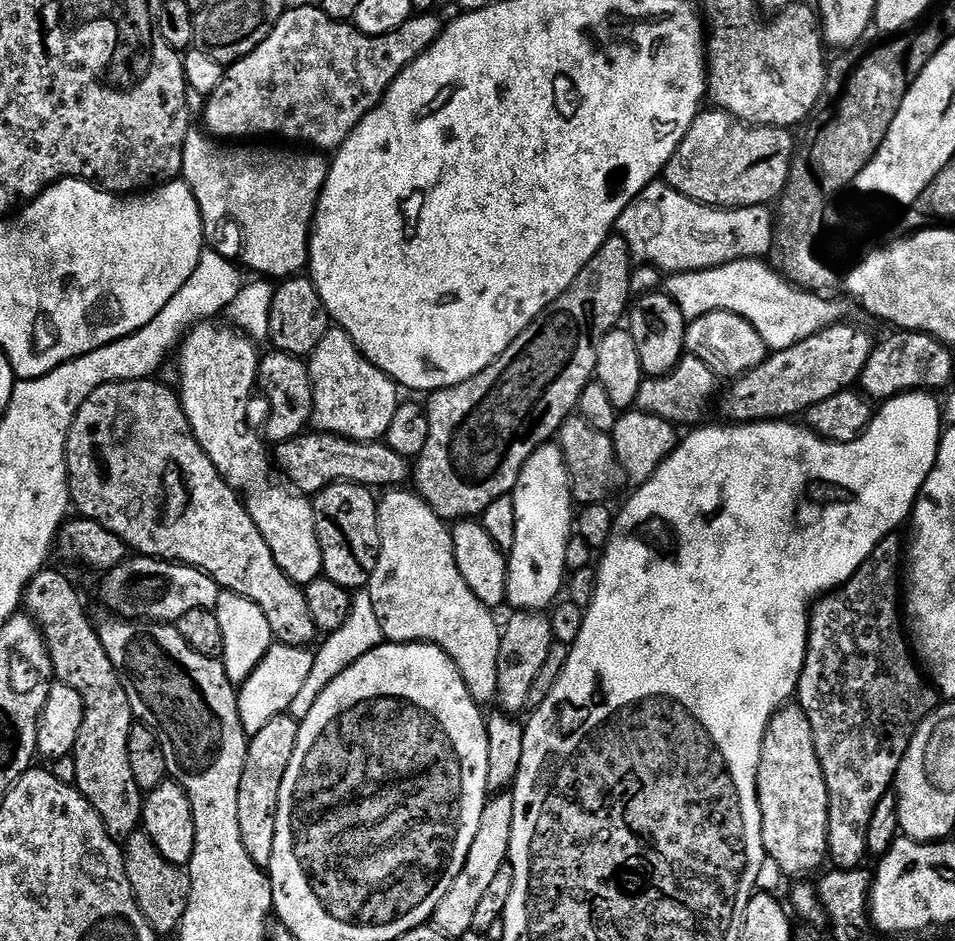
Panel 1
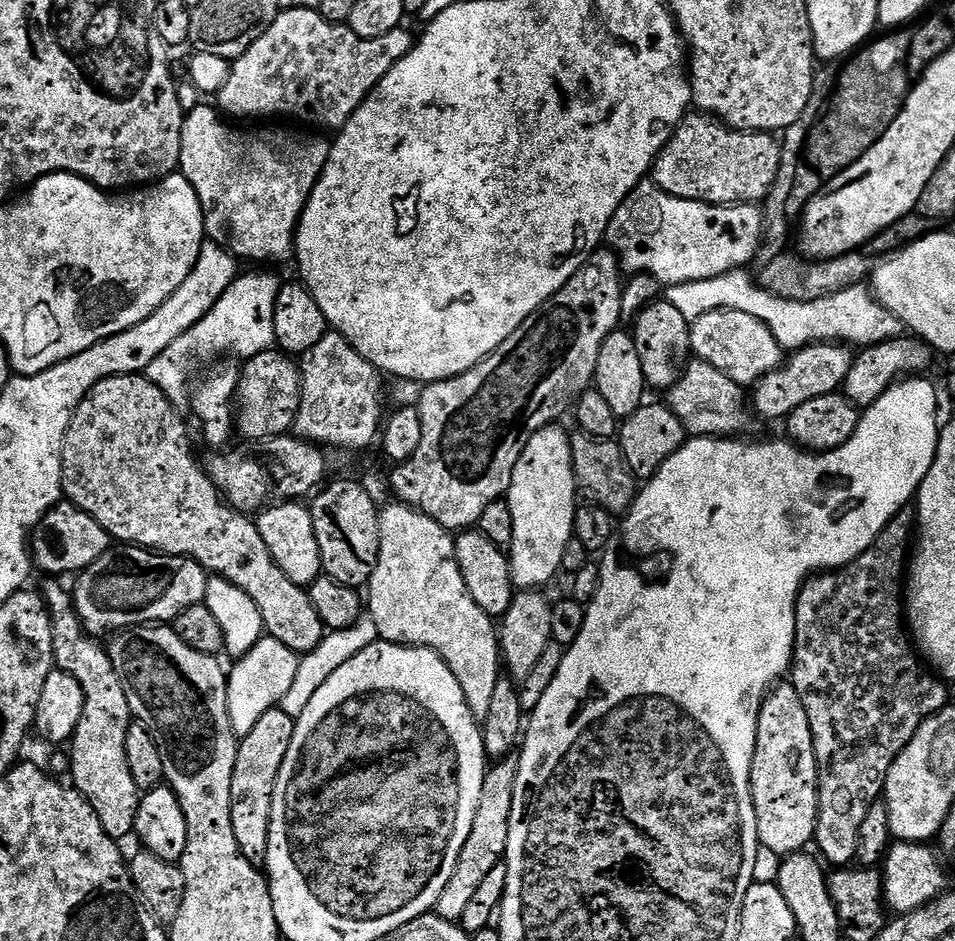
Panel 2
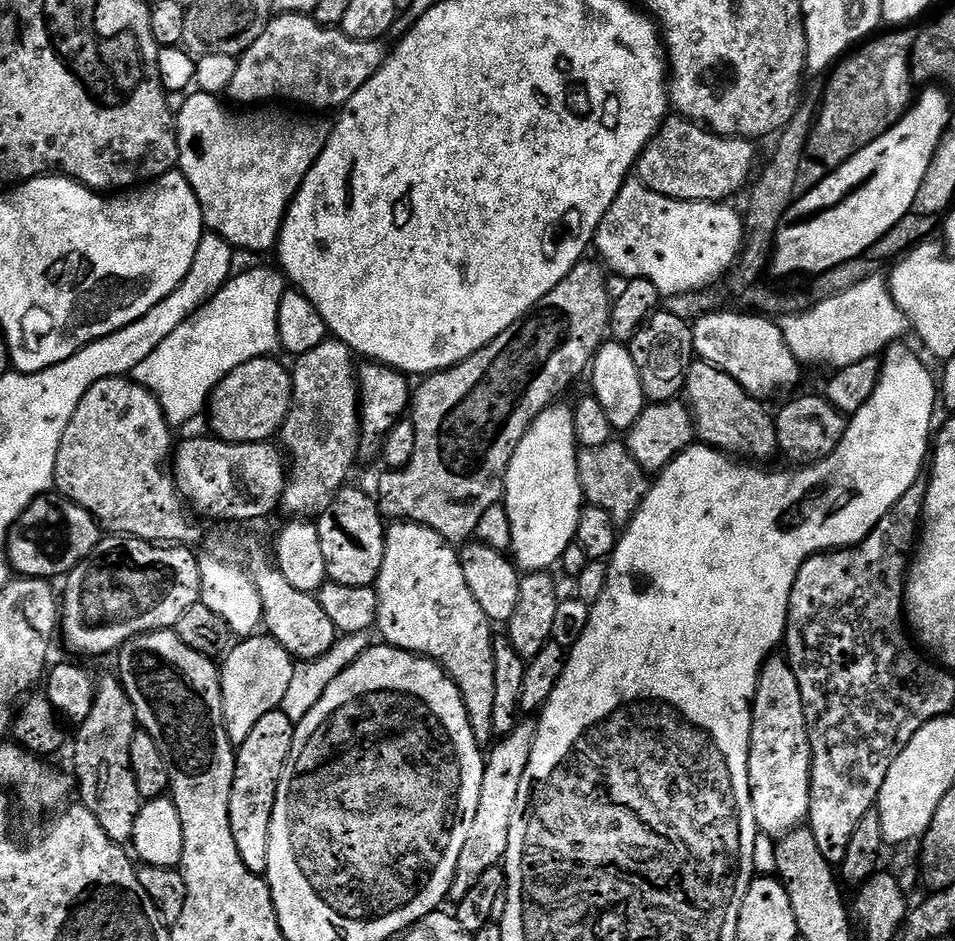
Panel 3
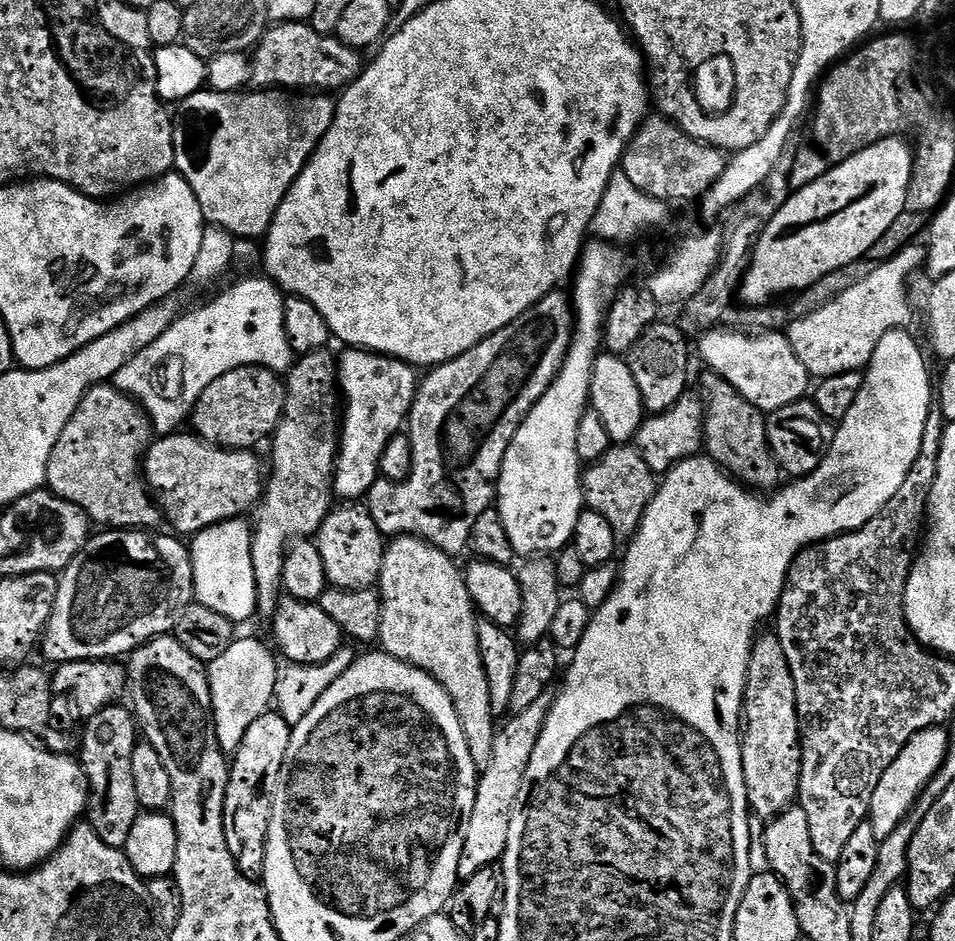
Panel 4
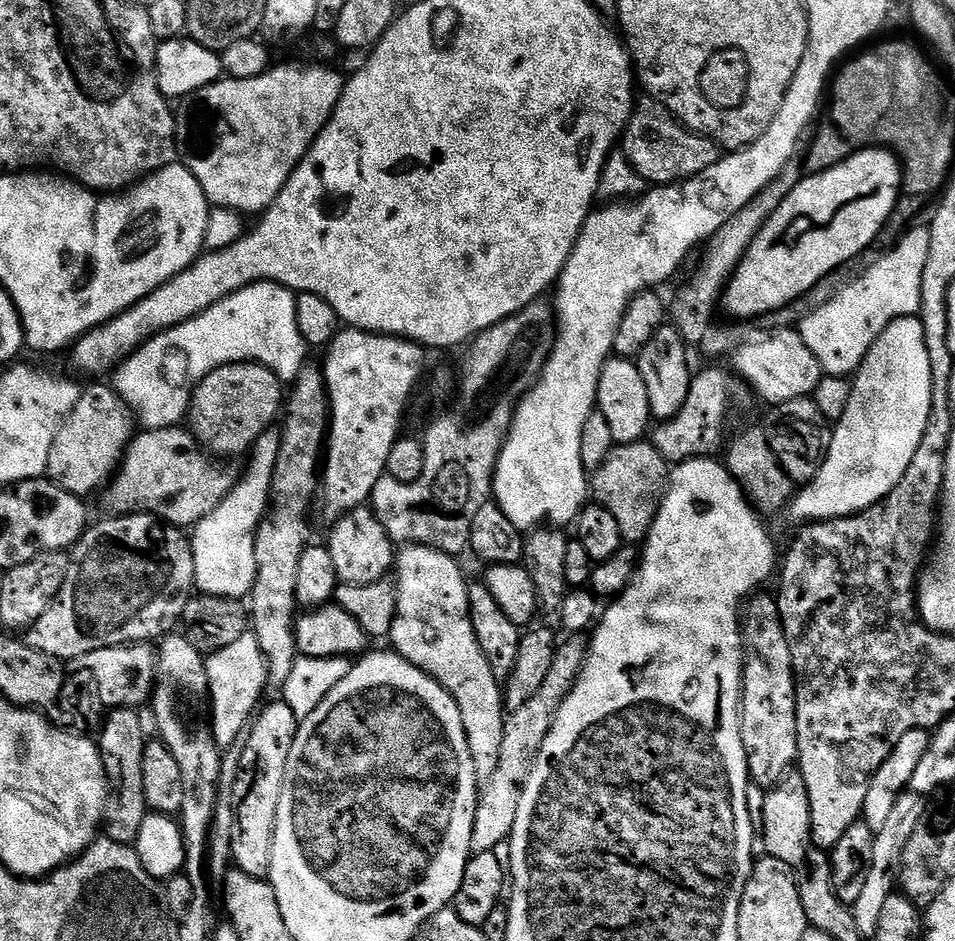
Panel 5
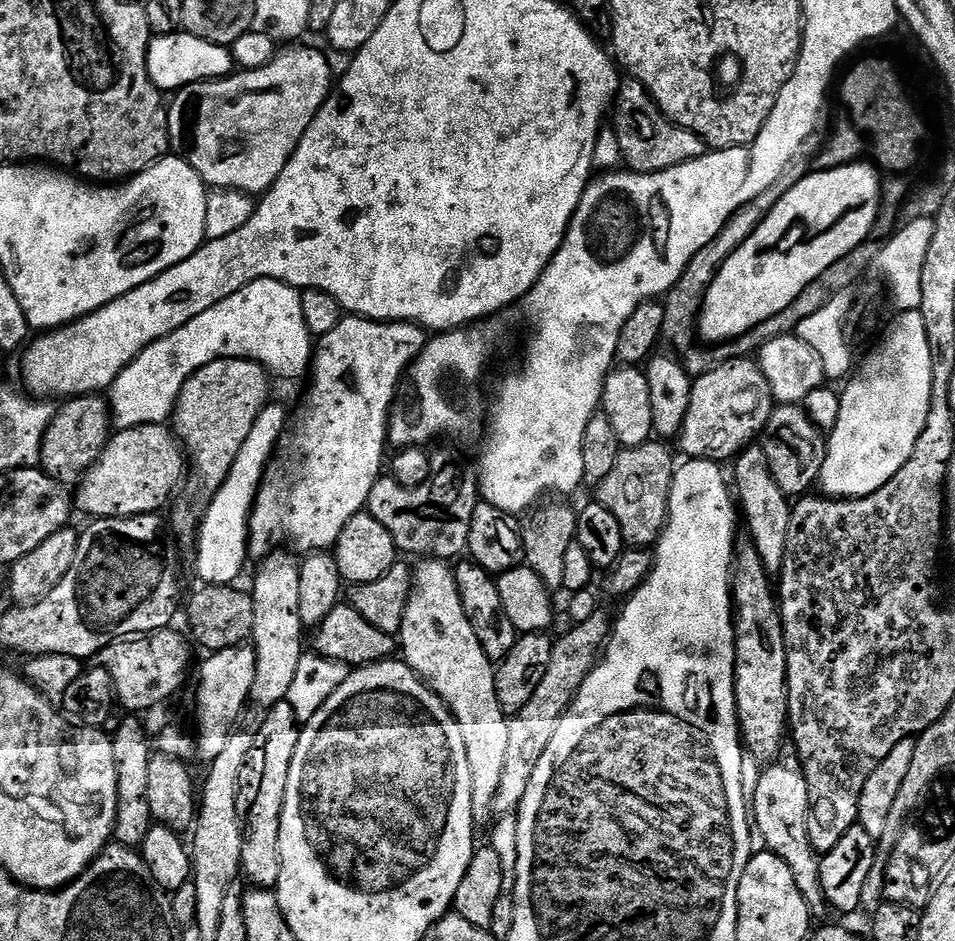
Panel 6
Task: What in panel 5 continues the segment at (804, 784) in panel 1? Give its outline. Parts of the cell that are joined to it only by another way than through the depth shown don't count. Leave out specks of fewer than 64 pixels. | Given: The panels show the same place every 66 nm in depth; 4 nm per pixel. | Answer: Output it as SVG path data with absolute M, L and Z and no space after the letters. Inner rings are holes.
M756 594L751 597L750 603L746 608L746 619L742 624L744 633L744 680L740 683L740 733L742 734L742 746L746 750L746 758L748 759L748 775L751 783L756 784L763 790L771 790L781 783L793 771L794 765L797 763L798 756L798 725L795 722L795 672L794 658L790 658L790 644L786 642L786 634L784 633L784 623L780 621L780 606L775 599L772 600L768 596L760 596Z

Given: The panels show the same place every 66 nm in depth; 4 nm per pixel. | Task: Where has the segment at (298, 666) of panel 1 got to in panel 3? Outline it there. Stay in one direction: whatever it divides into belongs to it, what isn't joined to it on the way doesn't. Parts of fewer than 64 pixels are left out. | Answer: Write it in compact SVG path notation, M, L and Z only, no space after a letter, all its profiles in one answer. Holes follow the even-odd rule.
M253 634L237 644L223 657L220 668L222 706L226 730L233 746L246 742L246 738L250 738L250 730L258 726L259 720L283 705L286 689L296 669L293 656L273 636Z

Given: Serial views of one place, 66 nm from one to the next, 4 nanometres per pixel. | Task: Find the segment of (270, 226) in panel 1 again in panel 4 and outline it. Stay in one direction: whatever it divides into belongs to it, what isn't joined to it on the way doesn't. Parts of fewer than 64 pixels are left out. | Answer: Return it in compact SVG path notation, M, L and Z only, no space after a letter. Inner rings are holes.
M274 88L248 91L201 90L180 101L180 113L174 116L174 146L175 171L183 176L190 190L194 190L194 198L198 198L205 221L217 228L225 228L237 238L245 236L252 240L255 236L267 236L274 214L278 206L282 206L290 186L294 186L322 138L326 138L326 130L330 130L334 122L336 100L328 94L297 94Z

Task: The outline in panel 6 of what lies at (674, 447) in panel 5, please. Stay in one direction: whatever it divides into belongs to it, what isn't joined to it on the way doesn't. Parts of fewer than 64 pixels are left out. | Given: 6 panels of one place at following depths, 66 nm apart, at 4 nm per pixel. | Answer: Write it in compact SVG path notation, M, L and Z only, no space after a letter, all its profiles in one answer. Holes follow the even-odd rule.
M752 358L739 360L725 359L717 368L698 375L692 381L690 394L690 410L686 412L686 422L682 422L682 430L678 437L680 448L685 452L688 460L715 460L717 462L731 461L740 455L745 448L753 443L752 440L763 433L769 418L772 416L774 401L772 391L764 377L764 371L759 363Z

